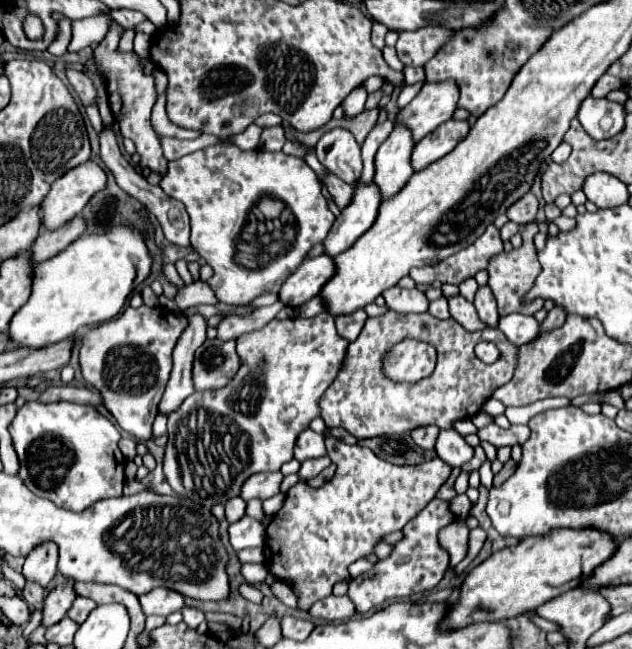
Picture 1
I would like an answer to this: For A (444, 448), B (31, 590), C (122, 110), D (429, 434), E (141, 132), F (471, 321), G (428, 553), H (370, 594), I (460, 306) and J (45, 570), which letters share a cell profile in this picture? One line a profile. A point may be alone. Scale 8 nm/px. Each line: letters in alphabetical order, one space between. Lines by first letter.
A
B
C E
D
F I
G H
J

